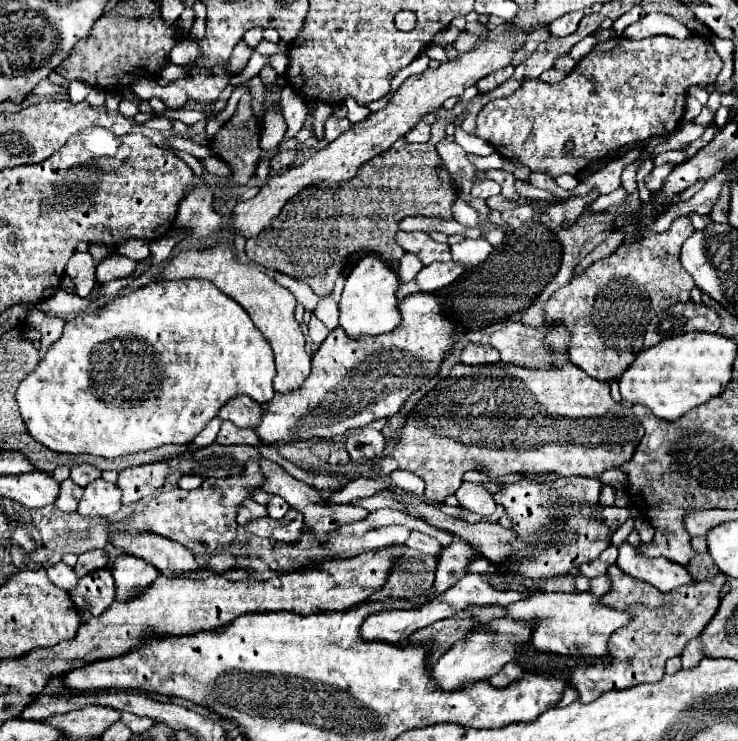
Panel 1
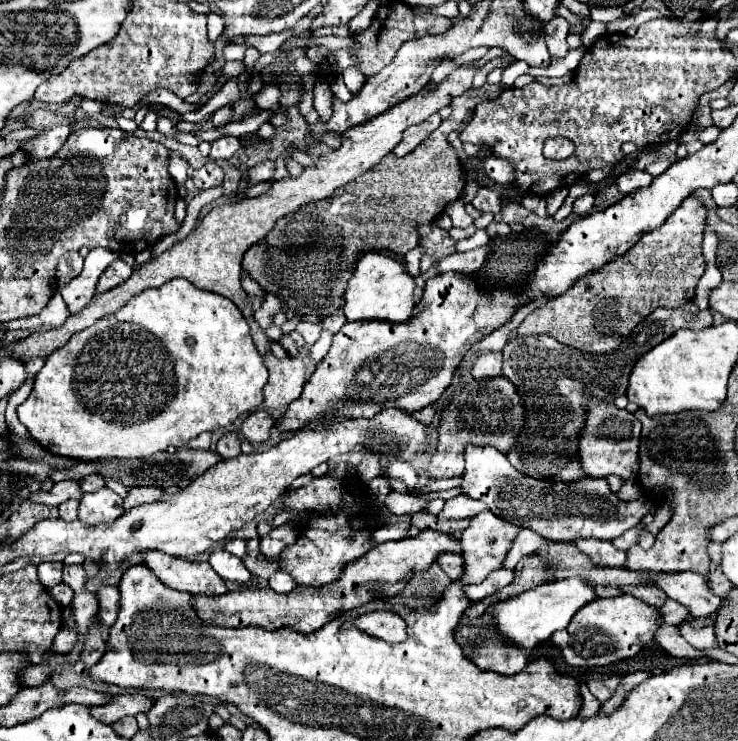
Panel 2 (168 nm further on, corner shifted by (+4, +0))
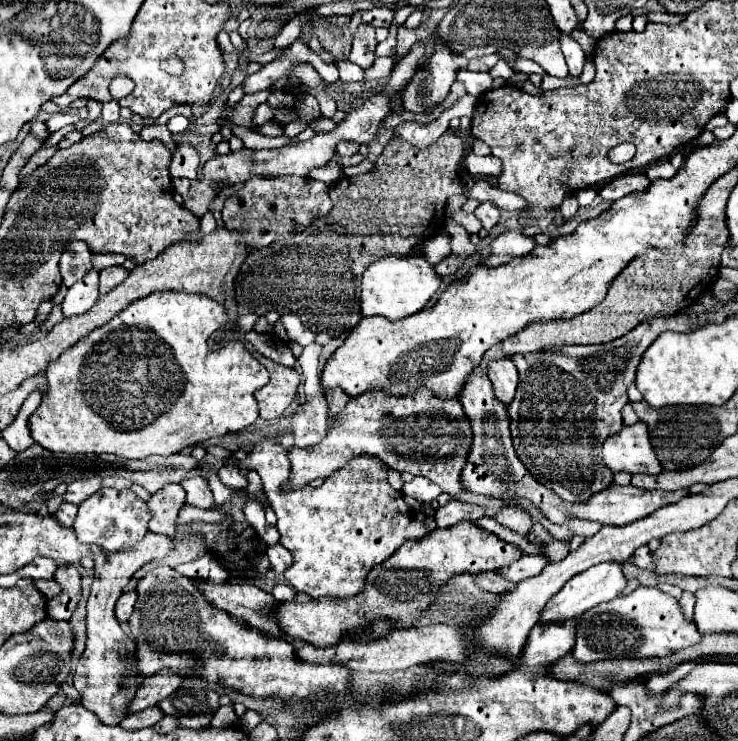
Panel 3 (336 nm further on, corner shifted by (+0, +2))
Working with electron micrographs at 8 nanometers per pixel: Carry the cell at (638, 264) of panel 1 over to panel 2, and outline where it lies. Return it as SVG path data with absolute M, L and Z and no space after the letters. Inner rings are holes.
M690 196L682 202L682 206L654 232L648 232L640 238L640 242L634 244L630 252L626 252L622 258L602 266L602 270L592 272L588 278L584 276L578 280L564 296L552 298L544 306L536 308L532 314L524 318L524 322L518 326L518 336L530 336L530 334L548 334L556 338L558 342L586 350L586 352L612 352L616 350L622 340L632 332L636 324L640 324L648 314L652 314L656 308L678 308L694 298L694 288L700 280L700 276L706 270L706 260L702 254L702 238L706 230L706 218L708 210L706 206L696 198Z

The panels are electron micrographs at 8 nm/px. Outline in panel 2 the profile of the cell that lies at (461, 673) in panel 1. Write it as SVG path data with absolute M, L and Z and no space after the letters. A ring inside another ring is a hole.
M572 576L572 578L564 578L564 580L556 580L550 584L542 584L536 586L520 596L514 596L506 602L498 602L494 604L494 618L498 624L498 630L508 636L512 642L520 644L524 650L532 652L538 644L546 642L554 632L564 630L572 616L586 606L588 602L596 600L596 592L594 586L588 584L588 578L584 576Z

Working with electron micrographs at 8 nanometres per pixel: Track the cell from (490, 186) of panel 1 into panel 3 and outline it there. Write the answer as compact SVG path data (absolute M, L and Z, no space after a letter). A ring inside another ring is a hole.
M482 202L482 204L474 210L474 214L476 214L476 218L482 222L482 226L484 226L486 230L490 230L492 226L498 224L500 208L498 208L496 204L492 204L492 202Z

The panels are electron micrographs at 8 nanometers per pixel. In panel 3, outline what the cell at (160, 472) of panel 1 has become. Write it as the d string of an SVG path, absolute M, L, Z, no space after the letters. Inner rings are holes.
M166 484L162 490L154 492L146 502L148 512L152 514L148 528L152 532L162 532L168 536L178 534L176 518L180 508L184 506L184 500L186 500L186 492L180 484Z

